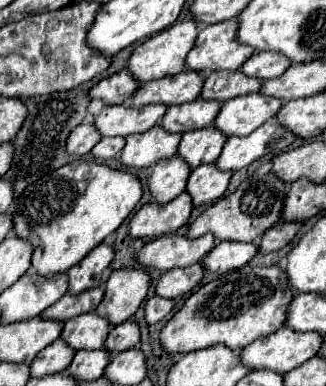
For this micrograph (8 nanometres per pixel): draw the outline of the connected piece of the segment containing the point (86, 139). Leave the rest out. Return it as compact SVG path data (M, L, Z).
M82 123L78 125L70 135L68 135L68 141L66 141L66 149L68 153L76 153L76 155L86 155L90 153L90 149L100 141L100 133L94 129L92 123Z

